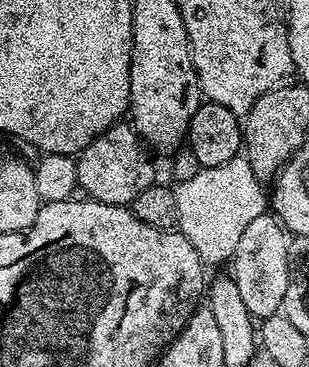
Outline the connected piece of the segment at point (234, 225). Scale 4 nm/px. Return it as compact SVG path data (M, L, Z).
M243 155L223 165L204 167L192 179L174 186L178 230L195 246L206 266L228 262L247 226L266 214L269 201L261 187L262 182L254 177L254 170Z

